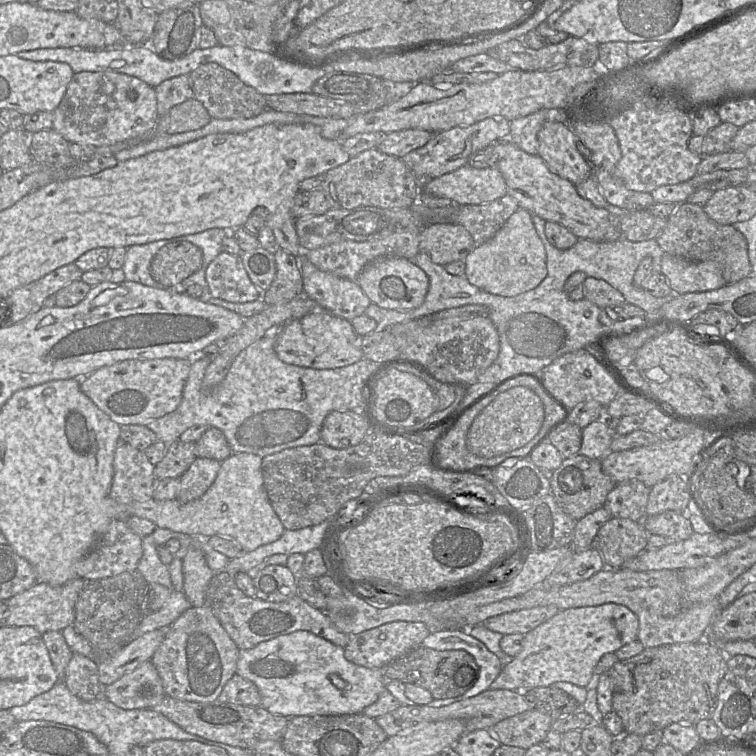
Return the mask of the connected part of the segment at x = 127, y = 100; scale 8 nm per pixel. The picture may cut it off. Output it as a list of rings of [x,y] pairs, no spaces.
[[[113,71],[74,73],[53,115],[54,131],[70,143],[93,147],[114,145],[154,132],[159,118],[154,88],[136,77]]]

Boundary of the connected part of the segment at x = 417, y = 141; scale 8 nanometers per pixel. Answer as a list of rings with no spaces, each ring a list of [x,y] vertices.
[[[419,129],[386,133],[376,148],[385,154],[403,158],[411,151],[427,144],[432,136],[431,132]]]

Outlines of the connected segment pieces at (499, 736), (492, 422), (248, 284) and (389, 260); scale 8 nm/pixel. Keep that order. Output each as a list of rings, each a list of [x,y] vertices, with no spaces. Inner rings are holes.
[[[529,710],[506,718],[488,730],[501,744],[528,749],[540,744],[552,730],[550,715]]]
[[[512,387],[497,394],[475,417],[466,435],[466,445],[476,456],[492,458],[525,446],[540,431],[544,407],[537,394],[527,387]]]
[[[221,252],[208,265],[205,278],[214,298],[233,303],[262,299],[263,293],[250,280],[240,256]]]
[[[394,256],[383,257],[367,265],[356,282],[371,303],[394,310],[410,310],[419,307],[424,302],[429,289],[427,274],[413,260]]]

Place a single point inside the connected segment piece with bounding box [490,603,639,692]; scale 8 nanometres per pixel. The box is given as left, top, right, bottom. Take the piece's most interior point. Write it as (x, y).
(566, 648)

